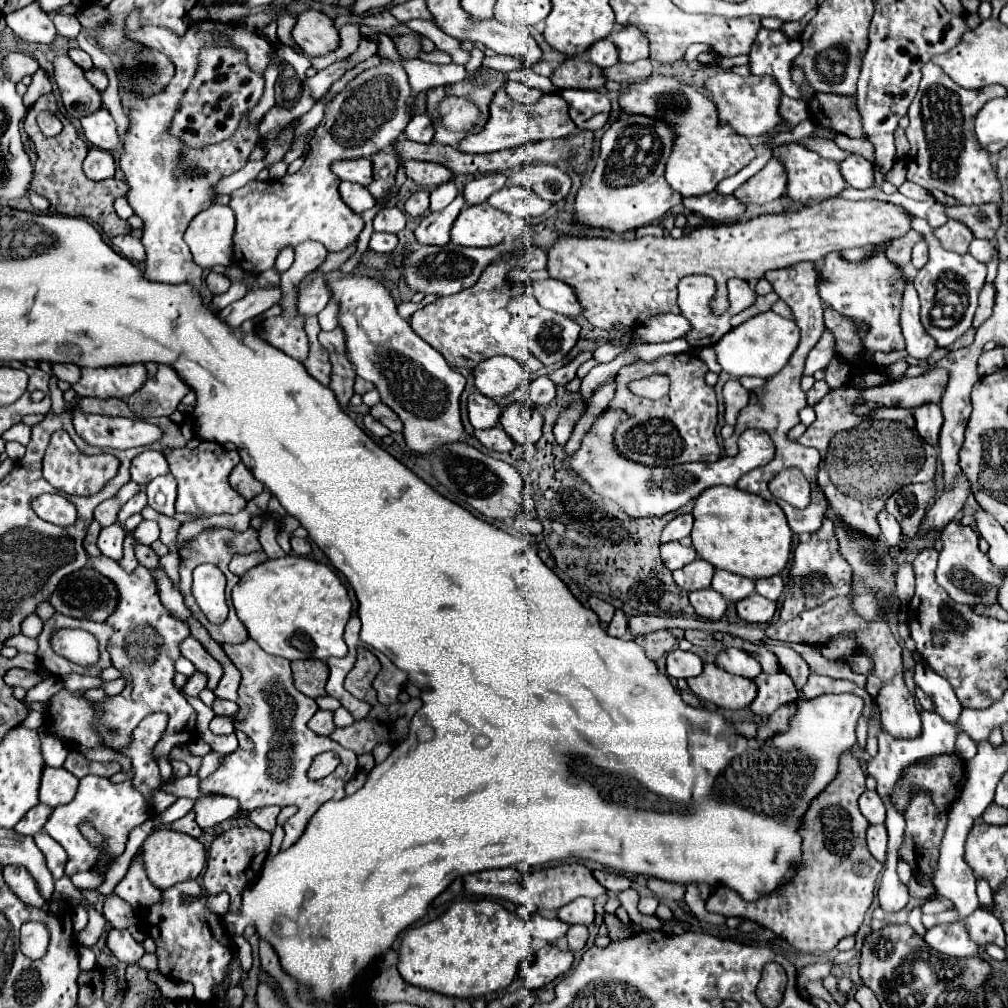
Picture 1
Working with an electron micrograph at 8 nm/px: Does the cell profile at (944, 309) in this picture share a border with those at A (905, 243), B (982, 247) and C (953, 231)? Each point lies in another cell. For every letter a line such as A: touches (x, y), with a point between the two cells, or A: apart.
A: touches (918, 232)
B: touches (976, 258)
C: touches (946, 248)

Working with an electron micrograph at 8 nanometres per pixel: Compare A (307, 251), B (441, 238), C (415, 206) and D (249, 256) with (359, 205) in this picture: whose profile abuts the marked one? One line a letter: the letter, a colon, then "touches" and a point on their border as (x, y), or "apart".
A: apart
B: apart
C: apart
D: touches (345, 202)

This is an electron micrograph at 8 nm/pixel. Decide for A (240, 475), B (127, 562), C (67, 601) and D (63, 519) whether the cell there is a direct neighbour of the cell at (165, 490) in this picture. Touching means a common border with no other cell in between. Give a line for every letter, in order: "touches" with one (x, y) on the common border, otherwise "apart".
A: apart
B: apart
C: apart
D: apart

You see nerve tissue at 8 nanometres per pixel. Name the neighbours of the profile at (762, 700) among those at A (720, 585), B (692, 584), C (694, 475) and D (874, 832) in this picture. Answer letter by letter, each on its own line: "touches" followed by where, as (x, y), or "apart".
A: apart
B: apart
C: apart
D: apart

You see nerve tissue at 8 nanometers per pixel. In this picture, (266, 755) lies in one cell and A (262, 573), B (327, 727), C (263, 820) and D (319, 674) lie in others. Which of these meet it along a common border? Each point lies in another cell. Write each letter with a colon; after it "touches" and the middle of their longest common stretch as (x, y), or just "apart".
A: touches (268, 652)
B: touches (311, 729)
C: touches (266, 806)
D: touches (297, 687)

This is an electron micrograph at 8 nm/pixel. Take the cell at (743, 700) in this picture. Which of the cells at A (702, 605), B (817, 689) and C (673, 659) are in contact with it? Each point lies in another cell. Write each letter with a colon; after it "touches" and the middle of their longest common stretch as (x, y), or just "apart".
A: apart
B: apart
C: touches (697, 674)

